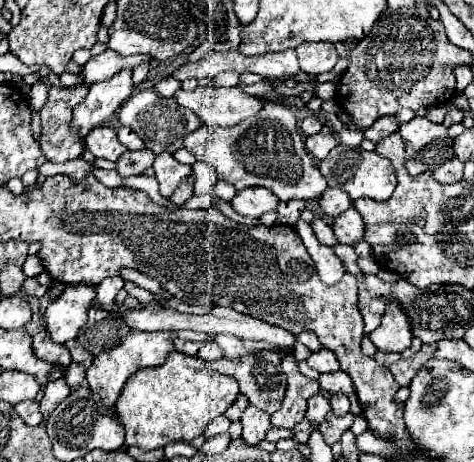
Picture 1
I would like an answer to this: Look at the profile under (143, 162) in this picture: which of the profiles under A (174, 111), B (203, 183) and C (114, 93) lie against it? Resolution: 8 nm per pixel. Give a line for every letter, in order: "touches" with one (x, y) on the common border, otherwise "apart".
A: touches (151, 150)
B: apart
C: apart

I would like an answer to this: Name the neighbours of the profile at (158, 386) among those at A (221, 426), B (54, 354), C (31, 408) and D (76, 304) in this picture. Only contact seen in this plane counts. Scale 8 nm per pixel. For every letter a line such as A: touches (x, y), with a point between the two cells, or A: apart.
A: touches (211, 421)
B: apart
C: apart
D: apart

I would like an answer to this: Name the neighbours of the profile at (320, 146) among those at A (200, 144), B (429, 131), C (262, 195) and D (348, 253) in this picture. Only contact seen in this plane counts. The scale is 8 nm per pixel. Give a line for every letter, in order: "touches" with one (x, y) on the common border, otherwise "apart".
A: touches (309, 150)
B: apart
C: apart
D: apart

